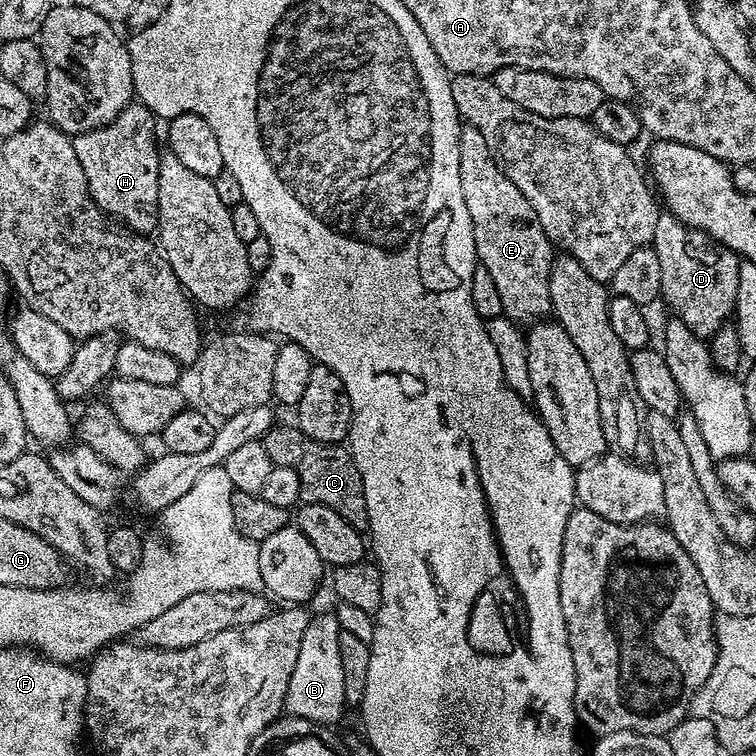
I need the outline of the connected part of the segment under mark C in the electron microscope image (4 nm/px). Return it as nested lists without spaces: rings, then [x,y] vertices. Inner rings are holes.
[[[277,423],[264,435],[262,442],[273,464],[290,466],[290,470],[298,474],[303,503],[330,506],[330,510],[342,514],[342,518],[346,518],[350,526],[367,529],[366,494],[362,478],[358,474],[358,466],[352,461],[351,451],[338,444],[314,442],[306,434],[302,434],[300,428],[288,424]]]

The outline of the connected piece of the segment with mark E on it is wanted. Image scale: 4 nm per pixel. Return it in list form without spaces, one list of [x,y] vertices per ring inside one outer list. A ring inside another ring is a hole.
[[[464,124],[460,130],[458,146],[458,170],[462,178],[462,198],[466,198],[466,210],[470,210],[470,222],[474,226],[474,246],[479,267],[490,270],[490,278],[494,278],[494,286],[498,286],[498,298],[502,298],[504,315],[513,322],[528,320],[540,322],[552,312],[550,302],[550,270],[554,259],[554,245],[538,222],[538,214],[534,214],[534,206],[526,202],[526,194],[506,178],[506,174],[498,166],[492,156],[490,146],[486,146],[486,138],[474,126]]]

